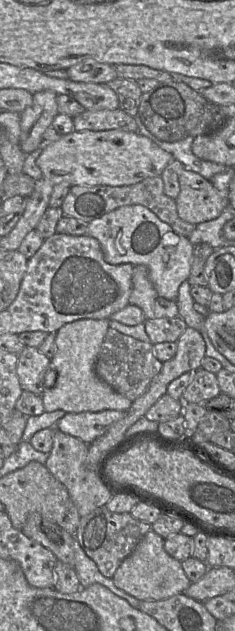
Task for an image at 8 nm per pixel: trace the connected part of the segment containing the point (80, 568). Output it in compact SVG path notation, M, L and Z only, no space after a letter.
M75 537L73 539L73 551L73 569L78 576L81 588L86 588L94 583L101 584L115 595L126 600L132 607L138 609L140 601L127 594L123 590L117 588L111 578L103 576L99 571L96 563L86 555Z

